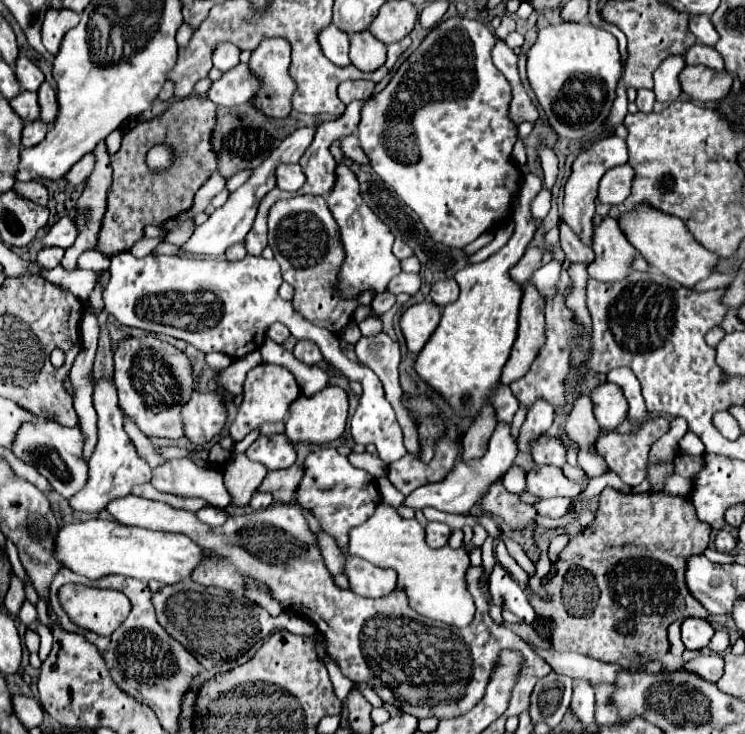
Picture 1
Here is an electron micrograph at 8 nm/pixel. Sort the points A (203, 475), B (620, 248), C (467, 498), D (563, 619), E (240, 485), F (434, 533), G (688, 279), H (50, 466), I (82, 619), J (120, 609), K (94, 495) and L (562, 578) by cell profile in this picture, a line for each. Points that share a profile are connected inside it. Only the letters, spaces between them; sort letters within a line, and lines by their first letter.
A
B
C
D L
E
F
G
H
I J
K

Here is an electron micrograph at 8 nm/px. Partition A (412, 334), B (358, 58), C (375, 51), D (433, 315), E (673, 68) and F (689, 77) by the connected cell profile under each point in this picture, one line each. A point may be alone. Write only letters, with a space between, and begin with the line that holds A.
A D
B C
E
F

